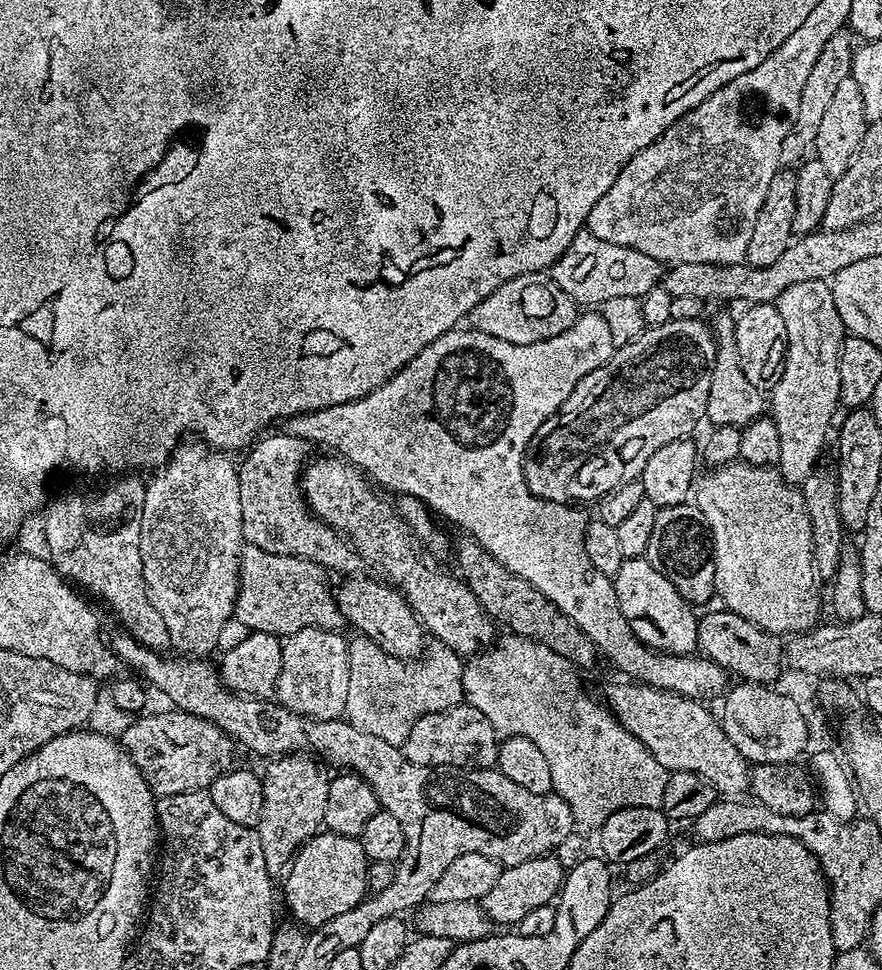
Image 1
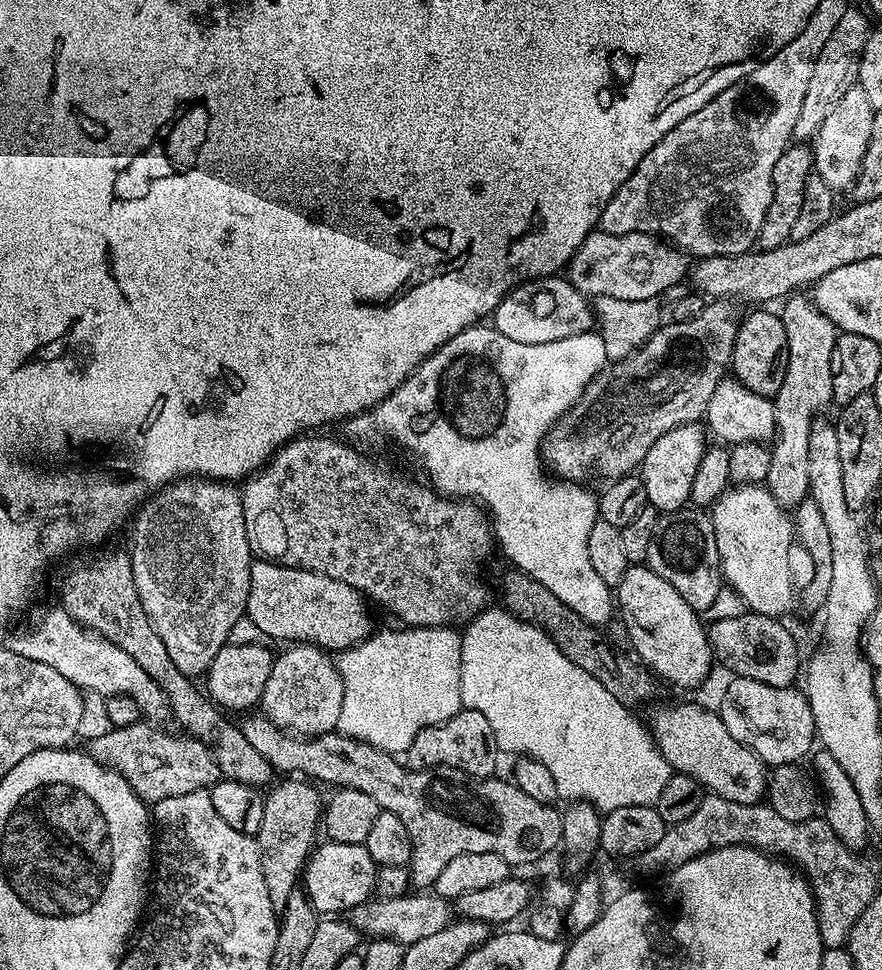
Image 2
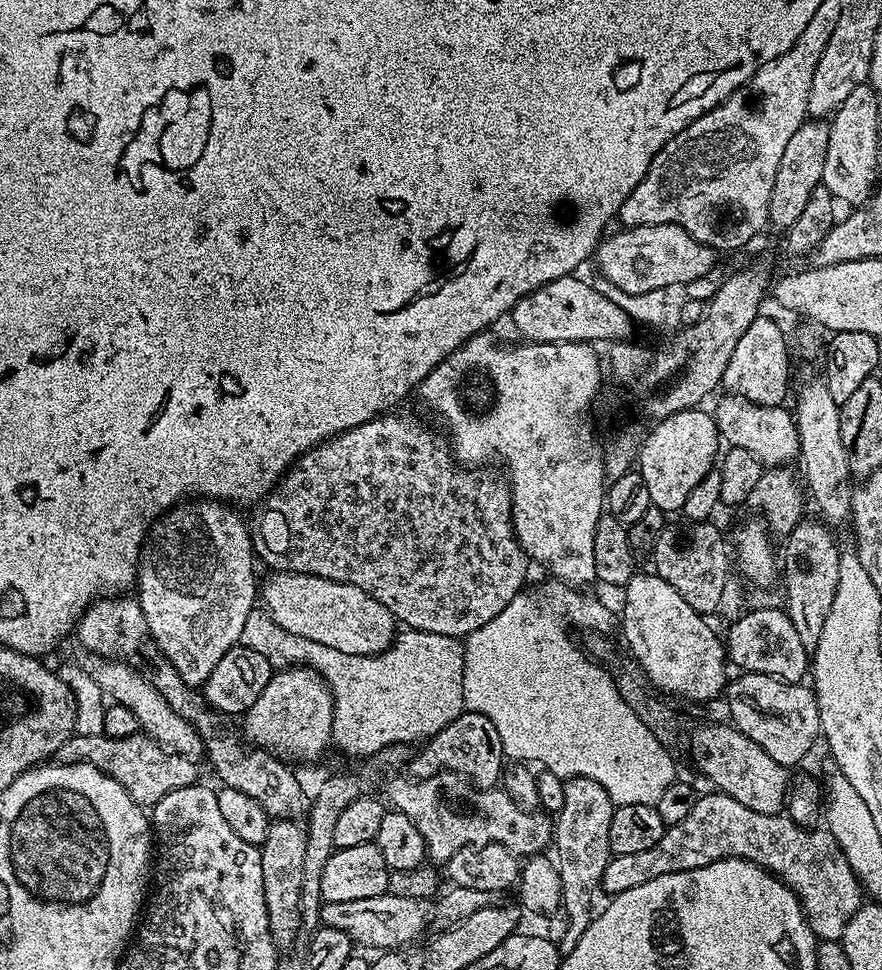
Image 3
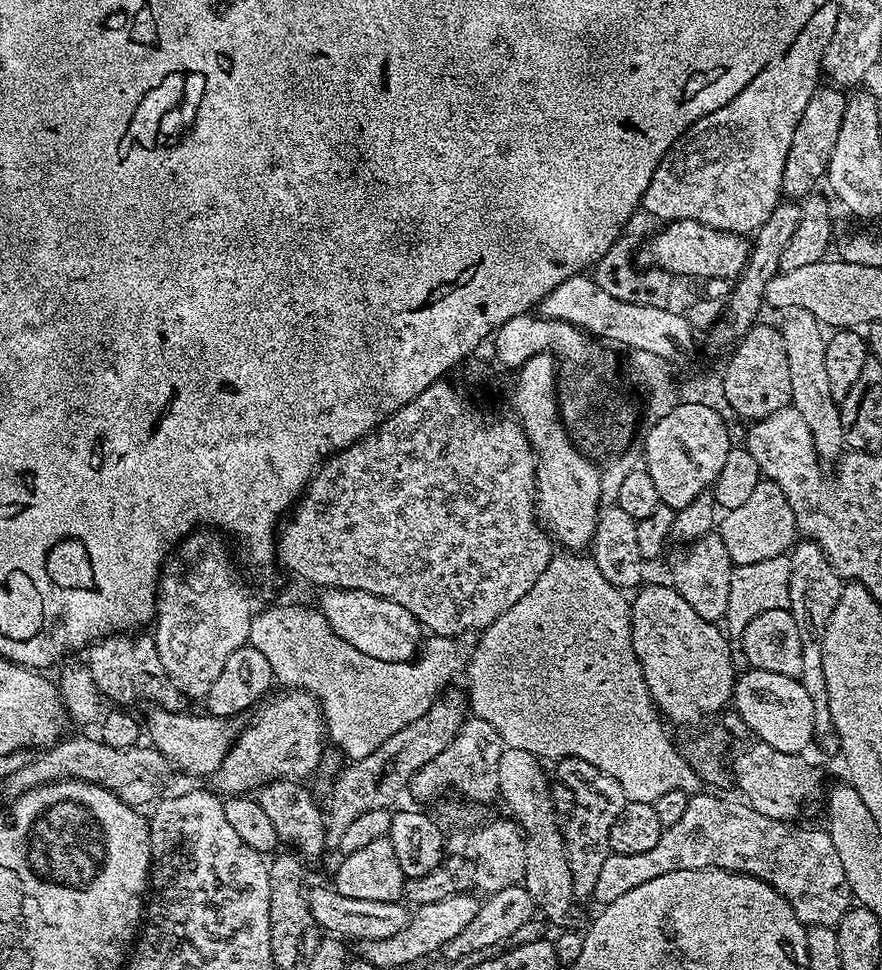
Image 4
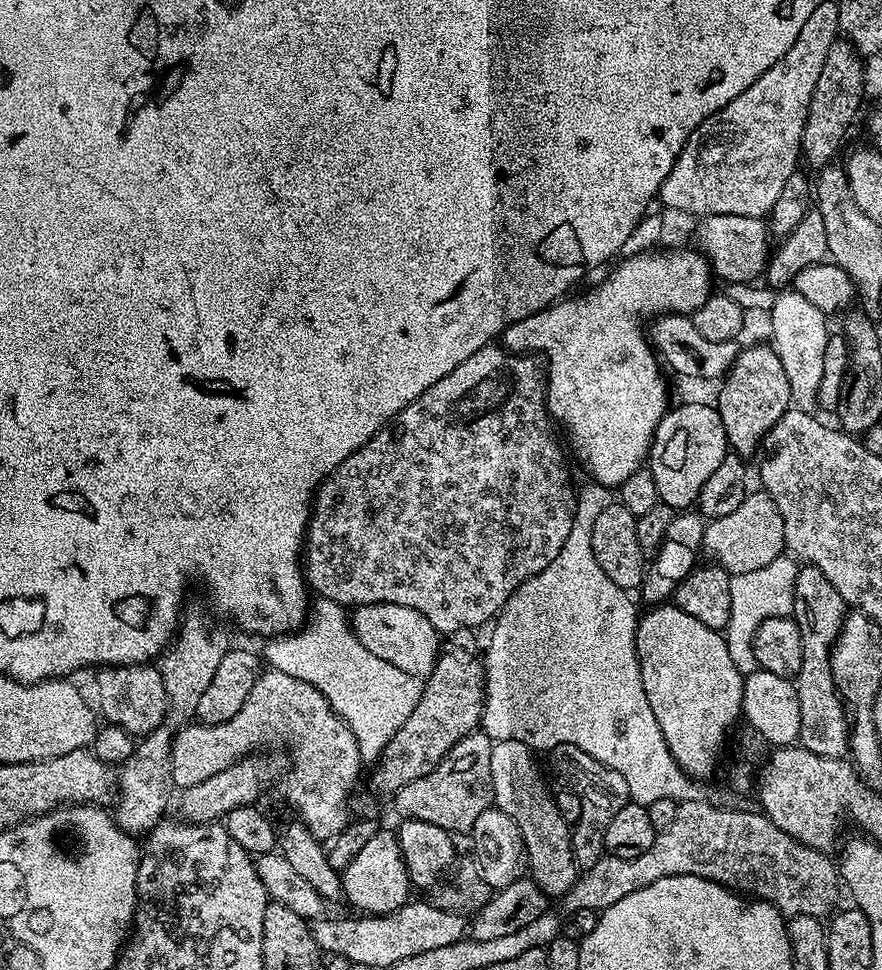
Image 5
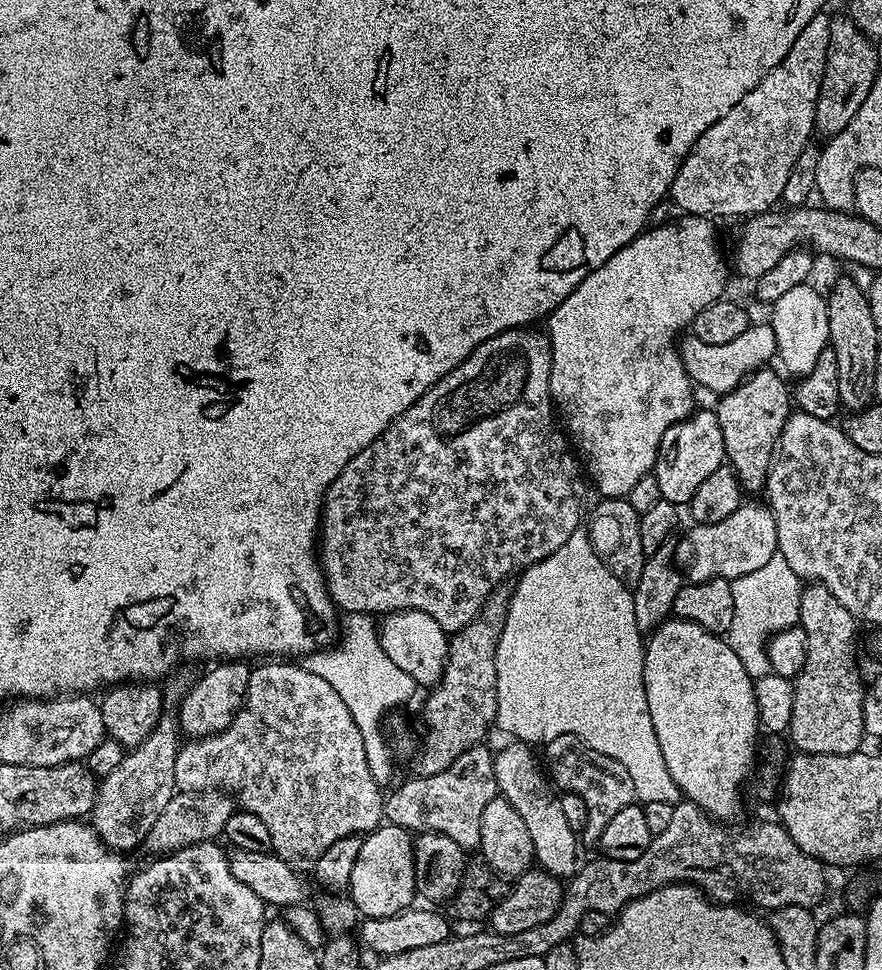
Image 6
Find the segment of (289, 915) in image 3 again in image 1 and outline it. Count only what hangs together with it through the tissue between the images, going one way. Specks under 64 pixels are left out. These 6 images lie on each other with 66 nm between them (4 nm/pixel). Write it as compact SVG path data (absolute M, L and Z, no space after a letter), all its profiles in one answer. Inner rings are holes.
M308 754L278 756L269 764L272 765L265 772L262 772L264 782L262 786L262 818L255 829L262 846L262 858L266 858L269 874L276 878L292 863L292 859L294 859L302 845L324 828L323 814L326 809L327 790L330 780L328 776L324 777L323 770L325 771L325 769Z

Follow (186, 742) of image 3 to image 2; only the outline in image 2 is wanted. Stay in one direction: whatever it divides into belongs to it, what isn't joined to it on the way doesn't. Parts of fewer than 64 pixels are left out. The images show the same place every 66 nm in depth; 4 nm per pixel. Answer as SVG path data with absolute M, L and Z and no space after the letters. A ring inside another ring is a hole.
M55 606L29 632L20 632L6 640L6 646L22 658L30 658L34 662L43 662L62 674L75 688L87 692L97 692L105 698L109 696L129 696L138 704L141 717L152 722L160 722L170 709L165 701L164 693L160 691L158 682L126 654L114 642L105 636L85 628L68 613L63 606Z

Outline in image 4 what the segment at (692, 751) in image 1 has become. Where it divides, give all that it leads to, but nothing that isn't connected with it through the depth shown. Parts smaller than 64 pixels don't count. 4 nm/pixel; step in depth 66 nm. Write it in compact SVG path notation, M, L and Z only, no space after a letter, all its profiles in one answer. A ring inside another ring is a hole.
M761 742L749 743L741 747L735 757L735 787L754 810L775 820L795 821L804 804L810 803L820 792L820 772L811 768L804 758L800 754L783 753Z

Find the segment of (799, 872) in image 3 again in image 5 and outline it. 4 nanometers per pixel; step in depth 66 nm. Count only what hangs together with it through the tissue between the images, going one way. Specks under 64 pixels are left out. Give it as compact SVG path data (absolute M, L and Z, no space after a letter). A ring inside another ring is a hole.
M681 800L678 803L678 818L674 818L674 822L670 822L670 826L664 832L657 832L654 846L650 846L646 854L638 854L638 858L618 858L605 854L598 862L579 873L572 888L563 895L562 903L572 914L580 908L603 910L614 906L618 898L626 898L626 894L634 894L634 890L642 890L642 886L658 882L658 878L697 876L718 882L723 888L731 888L733 892L739 892L745 897L773 904L788 918L824 918L837 907L836 895L839 894L840 888L842 892L837 861L832 861L828 856L831 855L827 851L806 846L801 840L786 834L786 830L778 830L778 826L774 826L774 822L770 822L770 818L764 815L763 811L740 813L738 810L719 808L708 801Z

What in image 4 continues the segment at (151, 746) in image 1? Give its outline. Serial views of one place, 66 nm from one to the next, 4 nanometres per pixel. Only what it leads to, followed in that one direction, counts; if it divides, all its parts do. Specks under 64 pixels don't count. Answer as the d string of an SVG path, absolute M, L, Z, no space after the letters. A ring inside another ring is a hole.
M70 736L58 740L51 748L41 751L37 760L29 759L21 768L14 770L14 774L6 777L2 781L2 788L9 792L9 797L15 798L21 792L58 780L81 780L87 784L101 784L119 800L137 810L143 809L143 804L151 805L157 799L156 767L162 764L162 760L151 747L114 750L98 738L92 737L91 740L88 736Z

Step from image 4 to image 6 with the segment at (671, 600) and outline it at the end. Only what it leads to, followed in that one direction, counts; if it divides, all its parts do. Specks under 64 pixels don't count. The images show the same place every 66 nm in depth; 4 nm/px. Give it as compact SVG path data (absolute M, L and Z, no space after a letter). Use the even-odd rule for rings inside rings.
M669 618L653 630L647 637L644 646L644 685L646 686L646 706L650 706L650 722L654 722L654 734L658 734L658 746L662 746L662 758L666 758L666 770L670 770L670 778L678 782L681 797L693 800L696 805L708 813L717 822L732 822L740 812L740 787L749 783L757 763L758 737L762 732L759 707L756 705L756 686L754 677L746 674L746 666L742 666L742 658L734 654L734 650L724 636L716 636L707 632L694 622L686 622L679 618Z

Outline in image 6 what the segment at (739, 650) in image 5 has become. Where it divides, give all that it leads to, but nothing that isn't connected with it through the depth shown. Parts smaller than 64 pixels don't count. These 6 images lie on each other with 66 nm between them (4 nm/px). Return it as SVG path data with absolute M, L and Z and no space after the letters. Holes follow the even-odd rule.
M777 554L750 574L732 581L734 590L734 622L726 633L726 639L734 654L742 658L746 674L759 678L772 672L768 657L768 642L782 630L795 628L800 623L800 607L805 585L798 574L790 570L786 558Z

